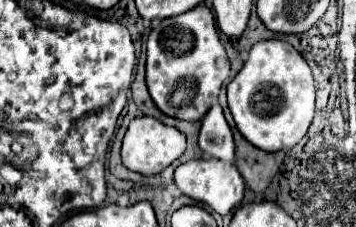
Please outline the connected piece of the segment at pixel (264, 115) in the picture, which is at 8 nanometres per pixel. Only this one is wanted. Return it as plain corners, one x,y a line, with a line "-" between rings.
260,41
228,85
228,107
236,129
262,151
288,151
308,131
314,117
314,81
308,63
286,41

